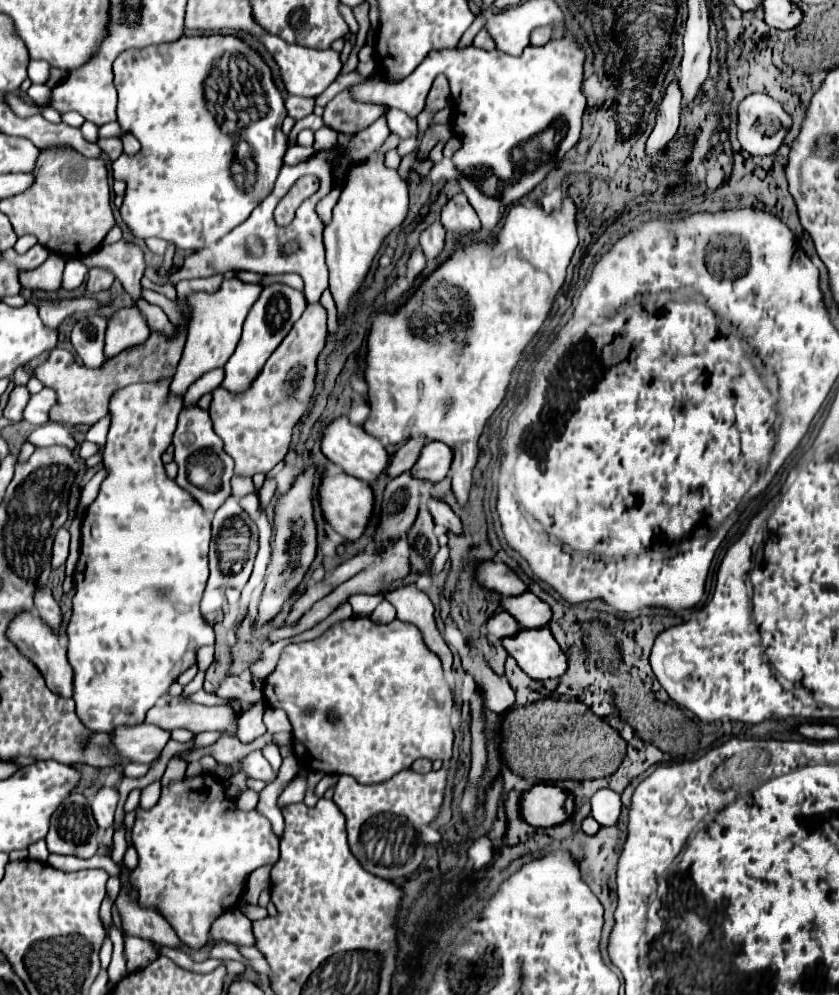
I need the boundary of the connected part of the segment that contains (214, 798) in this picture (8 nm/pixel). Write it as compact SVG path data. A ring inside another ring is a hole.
M212 774L184 778L162 788L162 796L154 808L138 810L132 828L138 866L130 874L130 882L138 894L138 902L146 908L158 910L178 932L180 940L194 950L208 942L212 922L240 900L250 872L266 864L272 866L278 860L278 838L274 836L270 822L256 810L226 812L226 806L232 804L234 802L224 794L224 784Z

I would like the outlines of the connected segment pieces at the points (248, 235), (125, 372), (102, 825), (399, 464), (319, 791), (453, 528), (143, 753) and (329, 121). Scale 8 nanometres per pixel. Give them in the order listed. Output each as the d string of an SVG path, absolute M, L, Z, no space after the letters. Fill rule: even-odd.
M332 148L326 152L316 152L308 160L304 160L296 166L284 164L274 190L270 192L270 196L266 196L266 200L262 200L262 204L258 204L258 208L254 208L250 218L246 222L242 222L238 228L234 228L232 232L228 232L222 240L218 240L218 244L212 244L212 246L206 246L202 250L188 254L184 260L184 266L176 274L170 276L170 282L176 284L178 280L206 278L212 274L226 274L226 272L240 272L240 270L250 270L250 272L258 272L258 274L290 274L290 272L294 272L294 274L302 276L303 292L307 303L318 302L322 292L328 288L328 268L324 262L324 242L322 242L324 226L316 212L316 204L318 204L318 200L322 200L322 196L326 196L334 188L334 170L338 164L338 156L342 156L342 152L338 148ZM304 174L324 176L324 180L320 182L320 190L300 204L300 208L296 210L296 218L292 220L290 226L280 228L274 222L272 212L274 212L276 204L280 202L280 198Z
M178 326L180 334L174 340L168 340L160 334L152 334L144 344L138 344L134 348L128 348L116 358L110 358L100 370L90 370L86 366L76 364L74 356L68 350L52 348L48 352L48 358L38 364L38 370L34 370L34 376L44 384L52 386L58 392L58 402L50 410L50 420L54 422L66 422L66 424L94 424L102 416L108 414L110 398L116 390L136 384L136 382L162 382L174 378L174 368L178 366L178 360L182 356L182 348L186 342L186 328Z
M102 788L96 794L96 798L92 802L92 812L94 812L96 824L100 828L100 834L104 834L104 830L112 828L114 812L116 812L116 802L118 802L116 788Z
M410 438L396 454L394 454L394 458L392 458L392 462L390 462L390 466L388 466L388 476L398 476L398 474L402 474L402 472L406 472L406 470L410 470L416 462L418 462L418 456L420 456L420 452L422 452L422 448L424 448L424 442L426 442L426 438Z
M325 774L324 777L321 779L321 781L317 784L315 787L315 794L319 797L322 798L324 796L324 793L328 788L330 788L332 785L334 786L338 780L337 774Z
M430 498L428 500L428 510L434 518L434 524L438 526L444 526L448 532L454 532L454 534L460 534L462 532L462 522L460 518L454 514L454 510L442 502L440 498Z
M138 724L138 726L122 726L116 728L112 742L118 748L118 752L132 762L150 764L168 744L170 732L164 728L158 728L156 724Z
M346 88L326 104L322 118L324 118L324 124L336 132L356 134L366 126L370 126L384 112L386 112L386 106L354 100L350 88Z

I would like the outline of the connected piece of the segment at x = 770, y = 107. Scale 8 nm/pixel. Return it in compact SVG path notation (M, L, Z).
M750 94L738 106L738 142L752 156L774 156L790 128L792 128L790 114L786 114L780 102L766 94Z

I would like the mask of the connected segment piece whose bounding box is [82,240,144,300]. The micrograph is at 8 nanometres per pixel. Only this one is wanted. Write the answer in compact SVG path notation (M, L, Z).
M120 240L116 244L102 246L90 252L90 256L82 258L82 264L88 264L88 268L110 268L134 300L142 298L140 278L144 274L144 252L140 250L140 246Z

